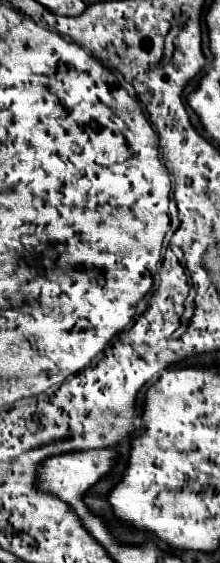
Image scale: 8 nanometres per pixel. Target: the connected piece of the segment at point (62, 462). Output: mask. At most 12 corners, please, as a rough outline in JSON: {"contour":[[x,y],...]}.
{"contour":[[116,449],[56,455],[40,485],[74,509],[114,469]]}

